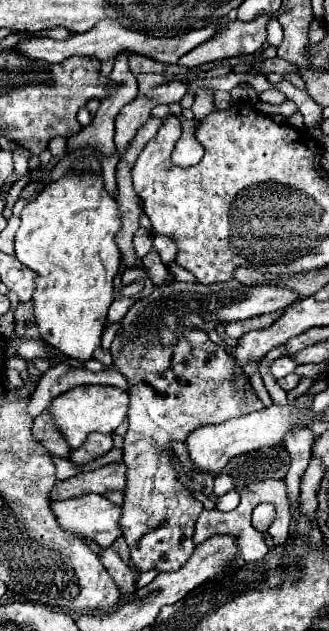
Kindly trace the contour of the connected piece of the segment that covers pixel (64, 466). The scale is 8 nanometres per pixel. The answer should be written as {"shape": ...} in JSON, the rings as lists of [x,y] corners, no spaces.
{"shape":[[[53,458],[55,466],[57,466],[57,478],[63,480],[63,478],[69,478],[69,476],[75,476],[75,474],[81,474],[81,466],[73,464],[71,460],[63,460],[63,458]]]}

